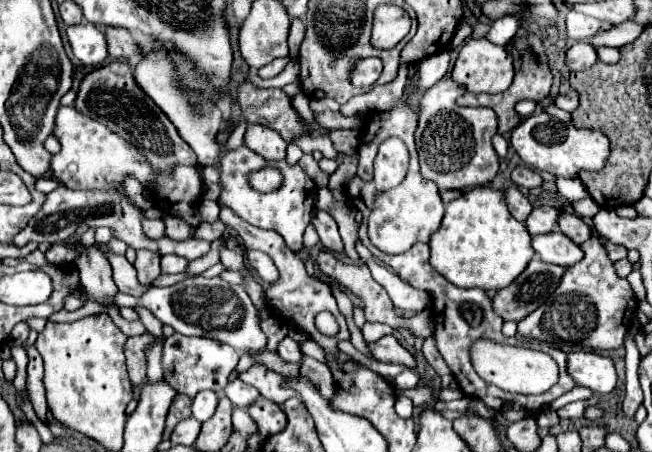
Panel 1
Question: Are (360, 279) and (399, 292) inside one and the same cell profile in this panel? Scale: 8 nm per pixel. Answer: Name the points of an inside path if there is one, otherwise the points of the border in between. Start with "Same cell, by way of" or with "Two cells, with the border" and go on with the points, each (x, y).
Two cells, with the border (363, 263), (367, 264), (371, 275), (386, 289), (397, 311)

